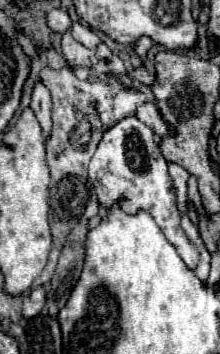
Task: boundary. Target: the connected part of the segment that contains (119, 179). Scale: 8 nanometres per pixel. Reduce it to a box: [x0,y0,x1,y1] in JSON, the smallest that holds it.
[90,115,200,269]

